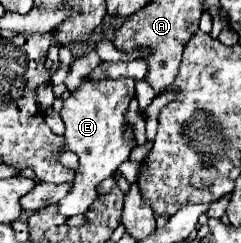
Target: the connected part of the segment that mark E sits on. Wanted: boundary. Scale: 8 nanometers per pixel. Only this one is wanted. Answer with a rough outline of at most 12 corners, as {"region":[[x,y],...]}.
{"region":[[90,79],[60,111],[78,155],[62,215],[86,213],[130,151],[134,79]]}

